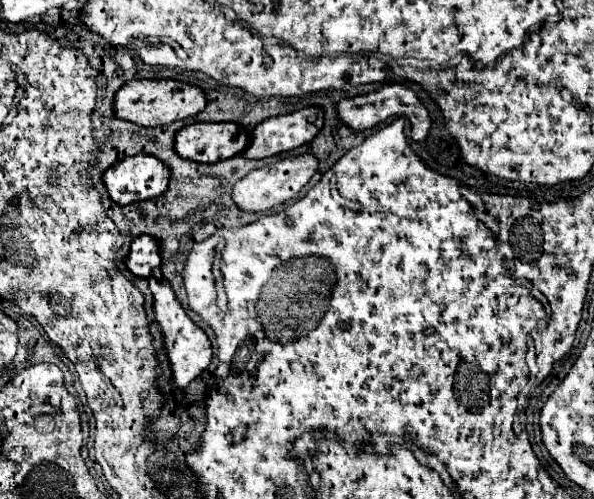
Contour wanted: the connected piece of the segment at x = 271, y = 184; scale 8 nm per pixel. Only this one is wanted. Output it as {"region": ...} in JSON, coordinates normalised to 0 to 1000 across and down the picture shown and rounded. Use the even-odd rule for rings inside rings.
{"region":[[[527,311],[466,319],[466,323],[439,335],[439,339],[423,343],[406,363],[399,363],[392,383],[389,383],[389,395],[406,423],[443,427],[449,419],[460,419],[460,415],[476,411],[487,399],[493,399],[520,367],[520,359],[530,351],[530,343],[534,343],[534,319]]]}

